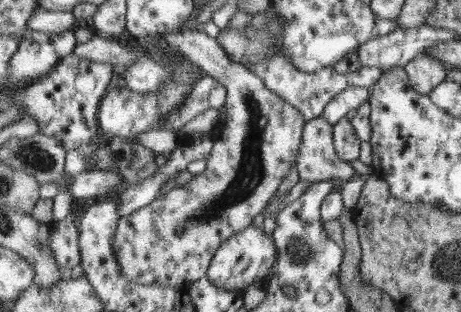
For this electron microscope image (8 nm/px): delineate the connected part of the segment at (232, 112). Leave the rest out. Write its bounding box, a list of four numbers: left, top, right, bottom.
[112,29,307,289]

